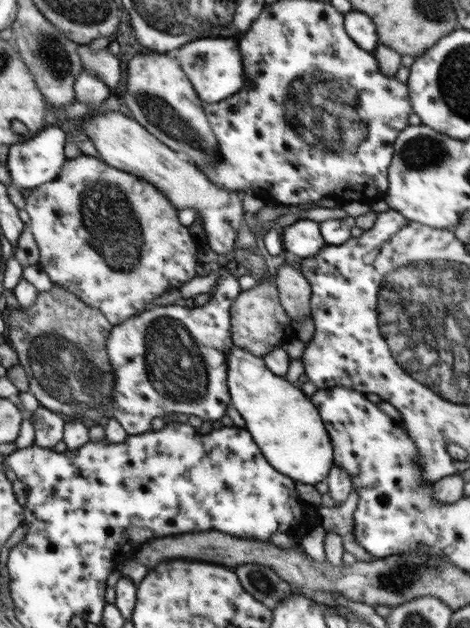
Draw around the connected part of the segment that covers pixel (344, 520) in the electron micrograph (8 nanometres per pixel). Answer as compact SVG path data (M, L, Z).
M352 489L349 498L341 506L325 507L319 506L319 519L326 532L335 532L341 536L351 534L353 530L353 513L357 508L359 494Z

